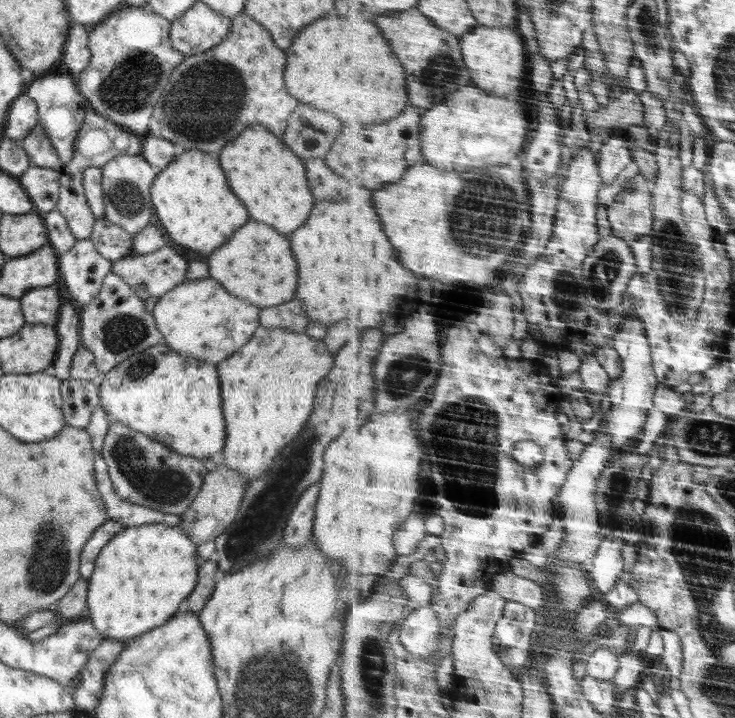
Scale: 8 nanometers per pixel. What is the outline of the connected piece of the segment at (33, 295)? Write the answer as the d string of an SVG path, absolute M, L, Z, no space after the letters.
M41 287L28 291L20 299L26 323L55 326L62 301L56 287Z

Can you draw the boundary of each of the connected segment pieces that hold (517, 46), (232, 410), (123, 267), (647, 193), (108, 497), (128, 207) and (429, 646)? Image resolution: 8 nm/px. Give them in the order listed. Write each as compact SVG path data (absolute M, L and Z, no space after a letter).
M484 26L462 36L465 61L473 73L471 83L481 86L494 94L515 95L524 82L528 70L528 52L526 42L520 34L519 28Z
M260 328L242 348L217 363L226 444L224 462L237 470L246 484L264 476L278 453L304 428L314 404L318 382L335 361L323 340L283 328Z
M164 246L156 252L138 255L132 253L120 260L113 261L111 271L126 281L126 284L135 291L143 288L147 290L149 296L161 297L169 290L172 290L179 283L187 278L188 260L170 246Z
M646 176L631 178L634 189L618 198L618 204L610 206L608 219L615 235L626 242L633 242L653 233L655 226L652 185Z
M93 449L93 454L95 460L94 478L105 504L107 520L122 523L126 527L160 523L168 526L180 524L180 515L154 510L120 498L120 495L114 490L103 456L96 449Z
M122 153L107 162L101 170L104 218L120 226L127 234L136 235L150 225L150 218L156 213L151 198L152 184L157 176L154 168L140 154Z
M434 605L419 608L401 623L402 642L406 642L418 658L434 656L442 630L442 621Z

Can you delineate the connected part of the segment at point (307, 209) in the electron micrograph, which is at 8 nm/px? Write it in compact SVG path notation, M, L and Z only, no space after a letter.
M261 124L246 128L236 140L230 142L219 154L220 164L234 195L250 212L250 220L268 224L280 234L290 234L300 228L304 224L304 216L308 218L315 206L301 158Z

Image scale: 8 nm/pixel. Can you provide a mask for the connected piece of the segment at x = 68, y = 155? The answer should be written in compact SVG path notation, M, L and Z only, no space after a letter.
M52 74L46 78L40 78L36 82L32 82L28 86L28 90L24 90L24 94L34 99L37 106L39 123L44 127L50 144L56 149L60 162L63 166L69 163L75 151L74 141L77 132L83 125L86 111L93 110L90 101L84 98L77 89L76 79L72 78L72 74L64 76L64 74Z

